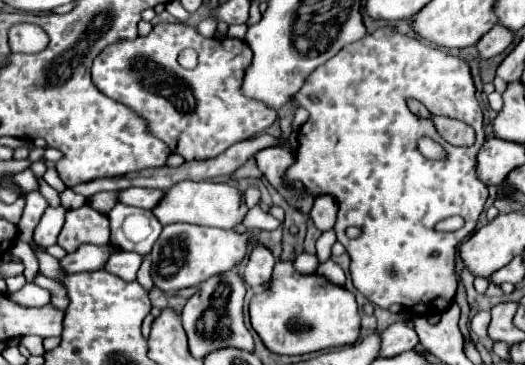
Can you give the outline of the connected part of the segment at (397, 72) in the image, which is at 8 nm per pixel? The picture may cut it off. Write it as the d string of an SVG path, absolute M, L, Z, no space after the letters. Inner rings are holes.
M382 27L382 29L376 29L374 33L366 35L364 39L360 39L358 43L352 43L348 47L344 47L338 55L334 55L330 61L326 61L322 67L318 67L304 83L304 87L294 95L296 99L296 107L304 107L308 109L310 117L308 121L298 129L298 149L296 149L296 163L286 171L286 179L292 181L292 179L298 179L304 183L304 187L312 193L312 195L332 195L336 197L336 203L338 203L338 219L336 219L336 225L334 225L334 231L338 235L338 241L346 247L346 253L350 255L350 275L352 275L352 281L354 281L354 287L374 305L382 307L382 309L388 309L390 305L398 303L402 305L404 309L408 309L408 313L412 315L418 315L418 317L430 317L434 315L434 307L436 307L436 315L444 313L452 301L454 301L454 293L456 293L456 273L454 273L454 257L456 257L456 247L474 231L476 227L476 221L478 221L478 215L482 213L484 209L484 203L488 199L488 189L486 185L478 179L474 167L476 167L476 153L478 149L482 147L484 143L484 127L482 127L482 111L478 107L478 101L476 101L476 89L474 89L474 83L472 83L472 75L470 75L470 67L468 63L460 61L458 57L452 57L452 55L446 55L444 51L438 51L438 47L430 47L430 45L424 45L420 43L418 39L410 39L410 37L404 37L400 35L398 31L392 31L388 27ZM310 97L318 97L318 103L314 103ZM406 97L416 97L418 101L424 103L424 107L432 113L432 115L446 115L446 117L454 117L454 119L460 119L464 123L468 123L474 131L476 131L476 143L472 147L452 147L450 143L446 143L434 129L432 125L432 119L422 119L418 115L414 115L408 107L406 107ZM422 137L430 137L434 141L438 141L448 153L450 153L450 159L448 161L428 161L426 157L422 157L422 153L418 151L418 139ZM452 215L460 215L466 223L462 229L458 231L452 231L452 233L438 233L434 229L434 225L446 217L452 217ZM350 225L356 225L362 229L362 235L358 239L348 239L346 237L346 229Z

